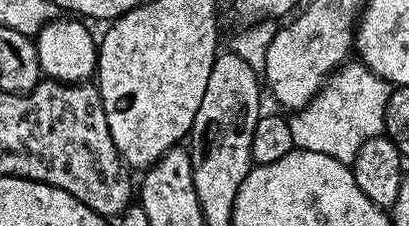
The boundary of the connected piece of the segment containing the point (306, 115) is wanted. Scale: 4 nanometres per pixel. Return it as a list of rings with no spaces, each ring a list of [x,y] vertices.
[[[345,62],[343,67],[324,80],[320,92],[311,96],[296,116],[288,119],[294,148],[310,153],[326,153],[326,157],[334,157],[334,161],[350,165],[366,141],[385,134],[386,105],[392,92],[390,84],[375,75],[366,64]]]

